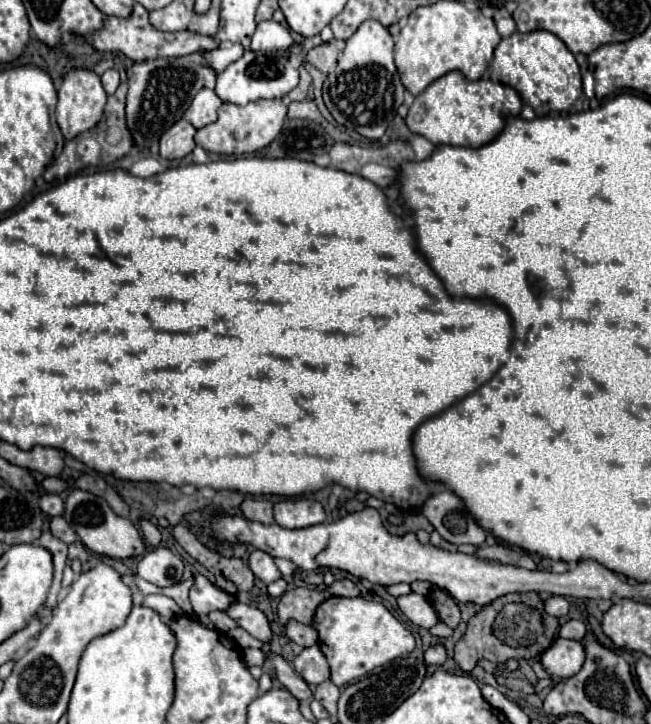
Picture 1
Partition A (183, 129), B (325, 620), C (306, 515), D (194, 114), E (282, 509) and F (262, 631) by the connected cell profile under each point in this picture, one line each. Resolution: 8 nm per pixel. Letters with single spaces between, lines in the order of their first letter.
A
B
C E
D
F

